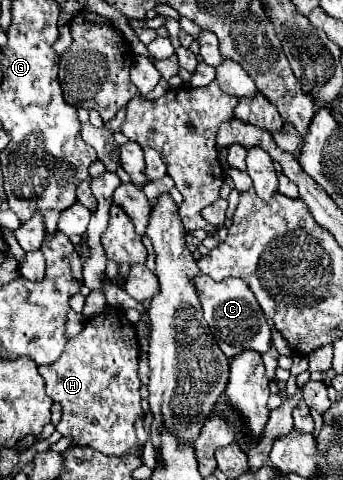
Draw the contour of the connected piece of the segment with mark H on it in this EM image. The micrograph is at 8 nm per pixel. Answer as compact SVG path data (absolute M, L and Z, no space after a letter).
M107 306L101 314L93 316L81 334L67 342L63 354L47 366L39 366L39 374L45 378L47 394L63 406L61 422L57 430L69 438L69 446L91 446L103 454L123 454L139 444L135 436L135 420L141 416L139 378L137 378L137 334L135 326L127 320L123 310Z

